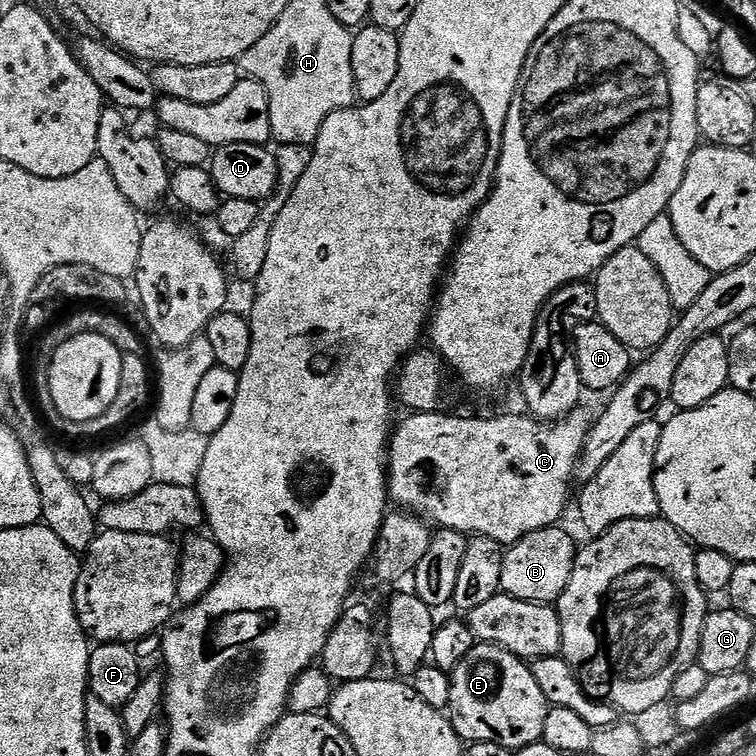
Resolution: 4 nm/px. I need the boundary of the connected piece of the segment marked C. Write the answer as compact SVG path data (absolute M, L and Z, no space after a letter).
M577 406L566 416L559 420L545 422L524 416L447 416L447 411L438 412L412 412L404 421L395 425L394 431L388 441L388 495L393 505L407 510L413 514L419 514L423 519L440 528L458 530L469 537L485 536L494 538L501 546L511 546L519 542L523 536L534 530L551 528L561 523L560 515L568 504L568 491L574 488L576 475L576 463L582 454L582 446L588 437L588 431L592 428L593 417L583 412L583 407Z

